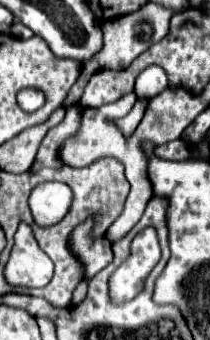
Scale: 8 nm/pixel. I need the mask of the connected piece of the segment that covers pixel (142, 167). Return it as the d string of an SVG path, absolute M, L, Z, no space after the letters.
M130 93L110 105L102 105L98 109L84 109L82 111L82 129L78 133L78 137L74 137L74 141L66 141L66 145L62 147L62 161L74 167L86 167L92 161L96 161L98 157L116 157L124 163L126 167L126 179L130 181L130 195L126 199L126 207L122 211L122 217L116 221L116 225L110 227L110 233L106 233L106 237L114 243L120 237L124 237L142 217L146 203L150 201L150 181L146 181L146 157L142 157L142 151L138 149L138 141L144 141L148 137L140 137L140 135L132 135L130 139L124 139L124 135L120 133L116 119L124 117L130 113L130 109L134 107L136 95Z

